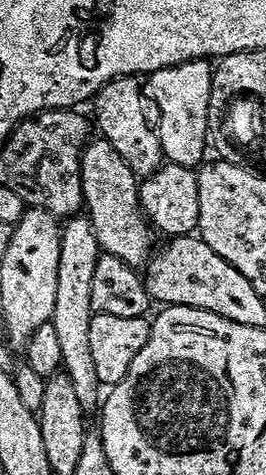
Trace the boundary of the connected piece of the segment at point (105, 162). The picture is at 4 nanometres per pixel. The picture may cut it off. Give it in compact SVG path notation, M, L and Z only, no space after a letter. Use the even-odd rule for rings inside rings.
M100 137L90 138L81 148L79 170L83 207L93 227L98 248L106 255L114 255L119 257L119 261L140 268L150 254L149 246L153 243L154 232L141 209L139 177L131 173L127 161L115 153L115 145Z

